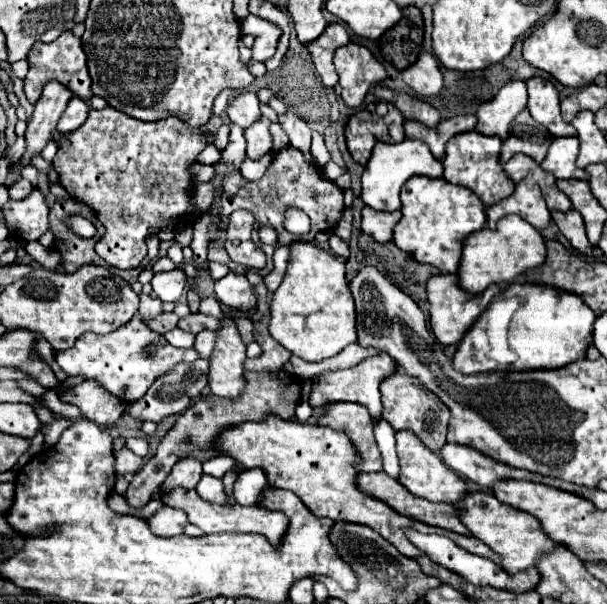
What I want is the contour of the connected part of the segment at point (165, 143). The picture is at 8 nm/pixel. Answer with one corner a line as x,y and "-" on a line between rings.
114,107
102,111
90,111
88,119
74,133
64,133
58,141
58,153
54,157
54,167
60,175
62,187
74,195
78,201
90,205
98,219
106,227
106,235
98,241
96,253
116,269
134,269
146,257
144,239
162,229
178,229
192,209
190,189
192,177
188,173
190,163
196,161
198,153
206,147
206,135
200,129
188,127
176,117
162,121
144,123
128,117

